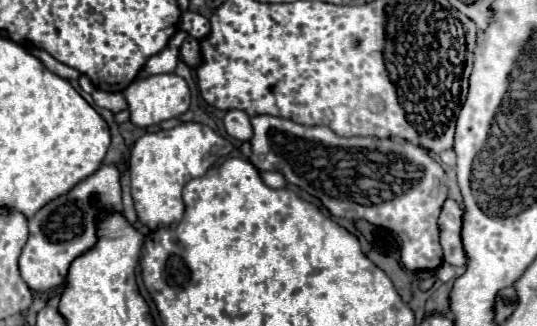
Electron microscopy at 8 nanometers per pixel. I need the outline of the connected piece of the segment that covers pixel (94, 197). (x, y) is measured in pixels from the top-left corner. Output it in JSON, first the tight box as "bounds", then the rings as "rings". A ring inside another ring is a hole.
{"bounds":[19,164,123,292],"rings":[[[103,164],[95,174],[81,180],[73,190],[47,202],[29,220],[29,240],[21,252],[19,270],[33,292],[53,290],[67,282],[73,260],[89,252],[99,240],[97,214],[123,214],[121,172],[115,164]]]}

